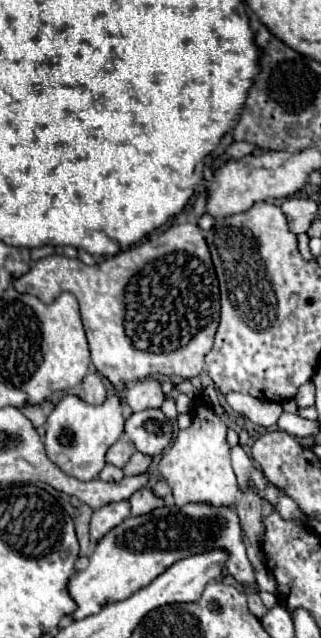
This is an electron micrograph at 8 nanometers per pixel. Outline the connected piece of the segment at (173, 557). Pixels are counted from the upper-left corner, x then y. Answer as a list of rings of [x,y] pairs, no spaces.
[[[190,503],[184,507],[162,507],[154,513],[140,517],[128,517],[118,527],[108,531],[94,547],[88,557],[90,563],[84,571],[76,571],[68,581],[68,593],[76,601],[76,611],[70,613],[72,619],[82,619],[98,613],[104,605],[124,601],[136,591],[150,585],[160,573],[164,573],[172,563],[208,549],[226,549],[230,553],[226,569],[240,583],[248,583],[248,595],[258,593],[258,583],[254,569],[246,557],[242,543],[242,529],[234,507],[214,509],[212,505]]]

